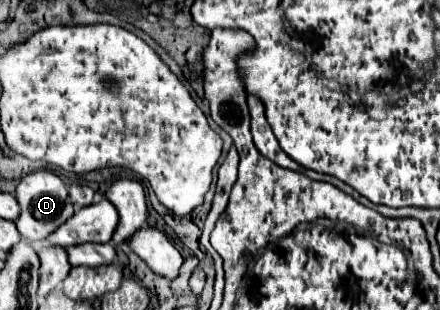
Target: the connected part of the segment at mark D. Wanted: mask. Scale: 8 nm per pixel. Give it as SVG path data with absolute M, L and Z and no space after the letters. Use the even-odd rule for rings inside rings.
M34 171L34 173L26 175L20 181L20 185L16 187L16 199L22 207L16 227L18 227L20 235L32 243L44 241L48 235L52 235L52 231L56 231L56 227L60 227L66 219L70 219L74 215L74 205L70 203L68 189L62 183L62 179L58 175L54 175L52 171Z

